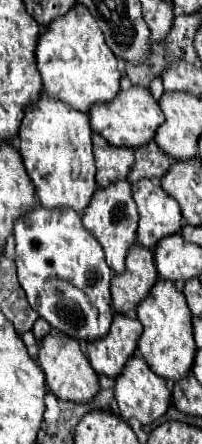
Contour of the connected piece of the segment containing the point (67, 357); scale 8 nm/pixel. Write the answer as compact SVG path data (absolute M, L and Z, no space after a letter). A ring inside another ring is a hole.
M51 329L49 335L45 335L39 341L39 353L37 353L37 361L39 367L45 373L45 381L47 387L65 401L75 401L75 403L85 403L91 397L97 395L99 391L99 379L97 373L93 371L93 367L89 365L85 353L81 351L79 343L73 337L67 337L65 333L59 333L57 329Z

